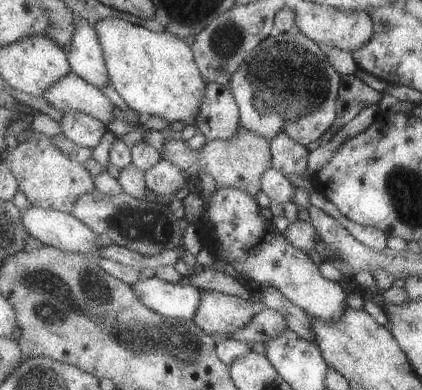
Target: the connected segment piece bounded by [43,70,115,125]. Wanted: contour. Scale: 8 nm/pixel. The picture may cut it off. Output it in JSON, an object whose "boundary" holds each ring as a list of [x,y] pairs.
{"boundary":[[[75,71],[53,84],[43,98],[57,112],[81,111],[102,120],[106,125],[115,120],[115,104],[97,88]]]}

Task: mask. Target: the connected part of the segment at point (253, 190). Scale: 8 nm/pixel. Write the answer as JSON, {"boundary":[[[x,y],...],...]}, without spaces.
{"boundary":[[[241,126],[239,132],[231,140],[206,140],[205,144],[196,150],[189,148],[189,144],[183,140],[177,141],[167,136],[163,159],[179,166],[192,177],[199,177],[199,174],[211,174],[223,188],[229,186],[239,188],[239,190],[247,191],[247,194],[251,194],[253,198],[259,194],[259,190],[262,190],[263,174],[274,167],[270,141],[257,132],[247,130],[245,126]]]}

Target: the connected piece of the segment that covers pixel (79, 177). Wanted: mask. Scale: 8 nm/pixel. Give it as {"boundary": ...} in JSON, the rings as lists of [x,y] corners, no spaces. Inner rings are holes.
{"boundary":[[[34,131],[34,134],[25,142],[19,143],[12,151],[5,150],[1,156],[5,164],[15,173],[19,181],[20,190],[23,190],[33,206],[44,209],[55,209],[66,213],[73,212],[75,202],[97,190],[95,177],[85,168],[84,164],[79,164],[71,160],[59,146],[55,146],[52,135]]]}

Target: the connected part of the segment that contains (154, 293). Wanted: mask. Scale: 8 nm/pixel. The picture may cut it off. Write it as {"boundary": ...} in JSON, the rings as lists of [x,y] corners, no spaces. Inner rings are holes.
{"boundary":[[[154,276],[139,280],[132,287],[151,310],[177,320],[194,320],[201,302],[201,289],[189,282],[169,283]]]}

